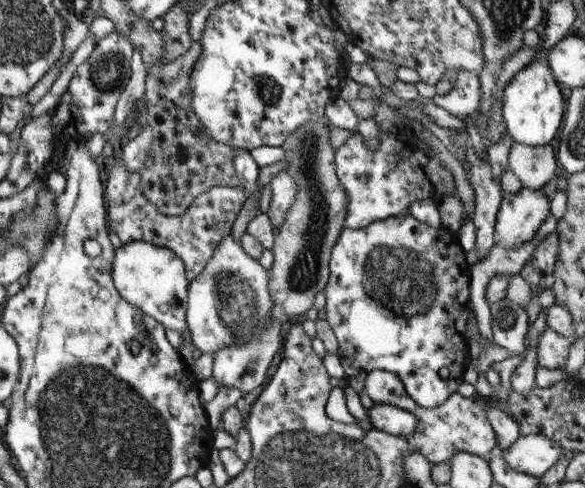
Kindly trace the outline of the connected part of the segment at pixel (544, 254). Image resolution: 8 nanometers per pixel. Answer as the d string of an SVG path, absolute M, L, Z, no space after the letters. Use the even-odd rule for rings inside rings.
M557 231L546 236L523 266L519 274L531 285L531 293L540 293L553 284L555 263L559 255Z

